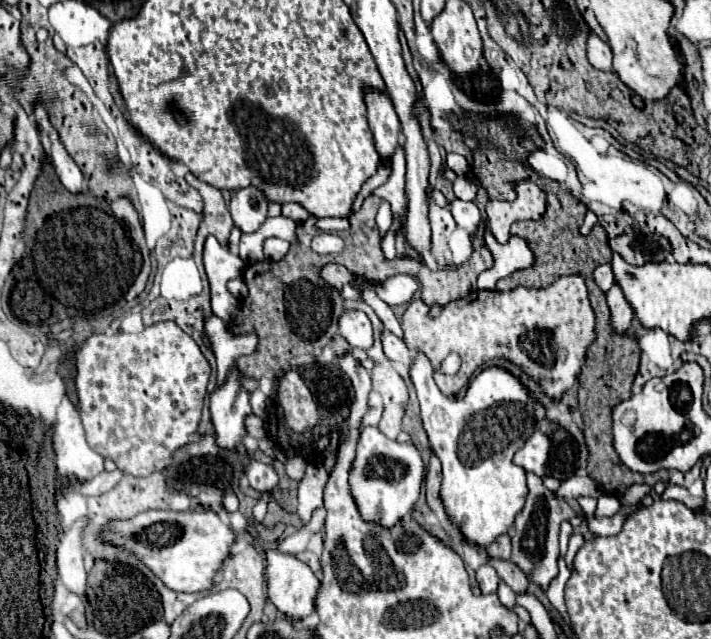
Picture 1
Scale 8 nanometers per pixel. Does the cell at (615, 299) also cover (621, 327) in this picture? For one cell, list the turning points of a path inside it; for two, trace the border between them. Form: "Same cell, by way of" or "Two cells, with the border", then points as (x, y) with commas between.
Same cell, by way of (619, 312)

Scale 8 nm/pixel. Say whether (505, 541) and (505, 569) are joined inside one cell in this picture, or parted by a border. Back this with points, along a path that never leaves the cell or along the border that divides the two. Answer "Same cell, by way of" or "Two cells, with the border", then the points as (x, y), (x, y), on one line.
Two cells, with the border (488, 561), (491, 561), (495, 558), (500, 558), (501, 560), (510, 560)

